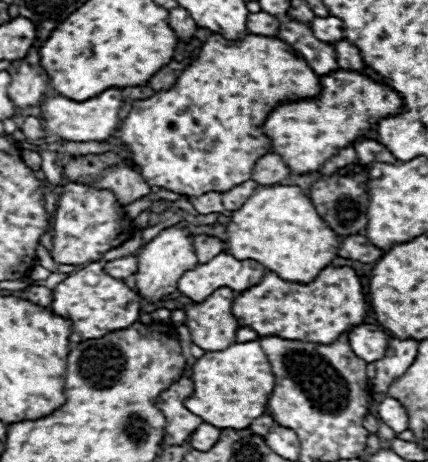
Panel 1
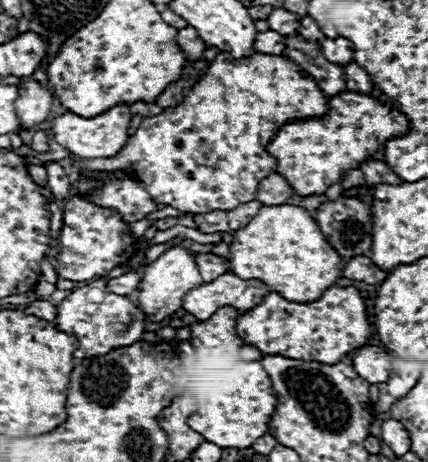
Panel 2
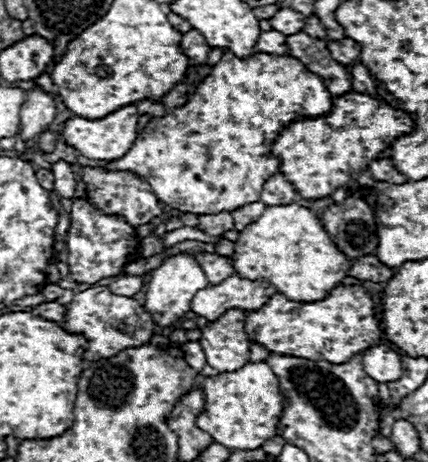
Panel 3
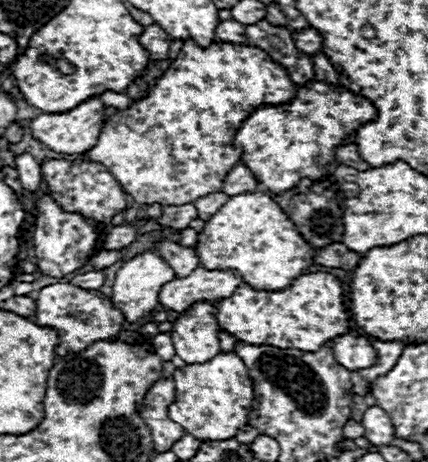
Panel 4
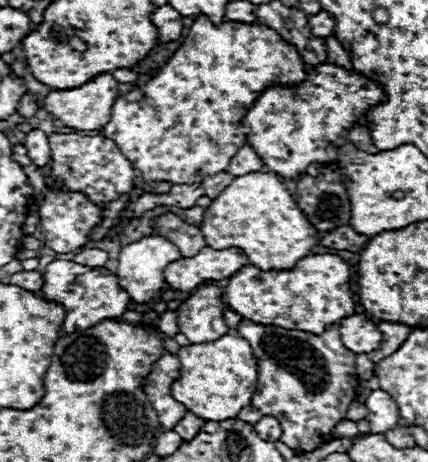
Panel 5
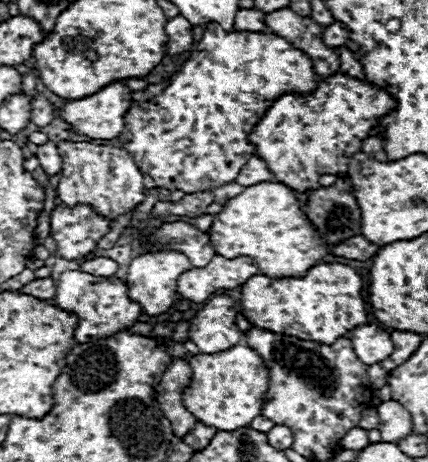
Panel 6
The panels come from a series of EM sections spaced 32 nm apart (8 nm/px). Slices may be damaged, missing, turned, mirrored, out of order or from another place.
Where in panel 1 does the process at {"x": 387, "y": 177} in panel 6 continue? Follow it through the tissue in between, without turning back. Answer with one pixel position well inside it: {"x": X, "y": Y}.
{"x": 404, "y": 203}

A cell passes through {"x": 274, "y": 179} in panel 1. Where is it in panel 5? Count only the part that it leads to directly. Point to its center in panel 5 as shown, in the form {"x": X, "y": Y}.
{"x": 246, "y": 161}

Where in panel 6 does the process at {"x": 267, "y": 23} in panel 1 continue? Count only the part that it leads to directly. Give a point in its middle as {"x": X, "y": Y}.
{"x": 247, "y": 20}

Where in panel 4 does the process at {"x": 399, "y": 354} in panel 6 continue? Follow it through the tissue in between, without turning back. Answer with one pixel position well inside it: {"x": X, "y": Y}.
{"x": 387, "y": 353}

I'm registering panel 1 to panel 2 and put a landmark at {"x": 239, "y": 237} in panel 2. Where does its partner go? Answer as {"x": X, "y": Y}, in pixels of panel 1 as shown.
{"x": 233, "y": 218}

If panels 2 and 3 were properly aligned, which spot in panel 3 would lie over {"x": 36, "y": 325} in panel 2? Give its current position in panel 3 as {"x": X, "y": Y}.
{"x": 44, "y": 328}

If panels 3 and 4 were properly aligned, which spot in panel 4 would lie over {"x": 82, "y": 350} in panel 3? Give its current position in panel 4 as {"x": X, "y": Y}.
{"x": 52, "y": 345}

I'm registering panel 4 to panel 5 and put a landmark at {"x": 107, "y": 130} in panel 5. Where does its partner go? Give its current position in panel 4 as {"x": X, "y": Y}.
{"x": 97, "y": 153}

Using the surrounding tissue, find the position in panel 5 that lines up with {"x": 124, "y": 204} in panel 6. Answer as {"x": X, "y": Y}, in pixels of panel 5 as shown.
{"x": 112, "y": 194}

